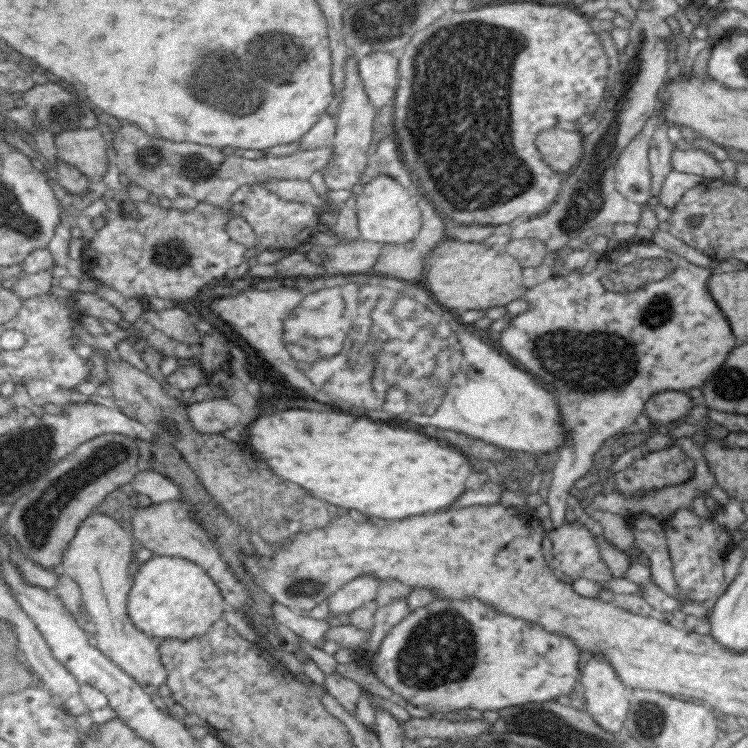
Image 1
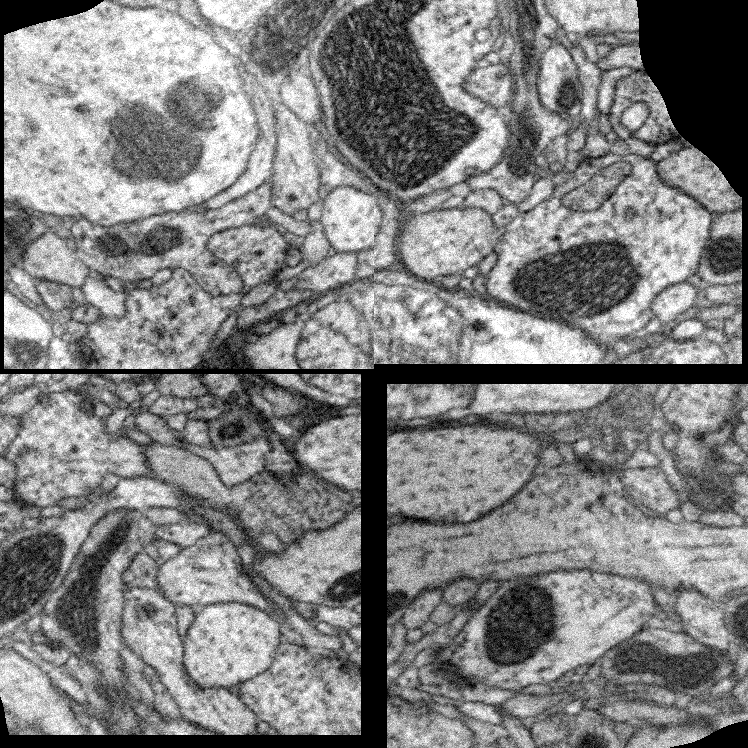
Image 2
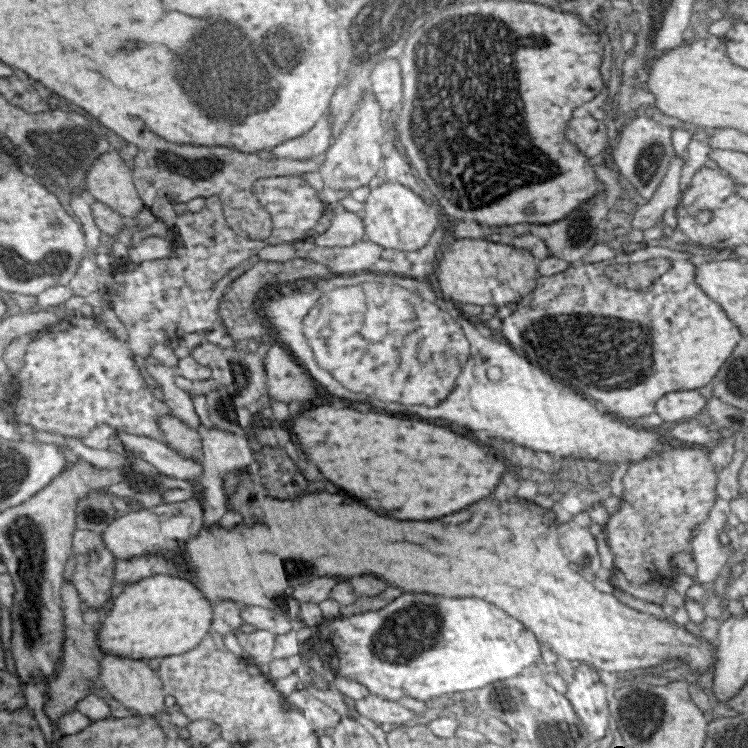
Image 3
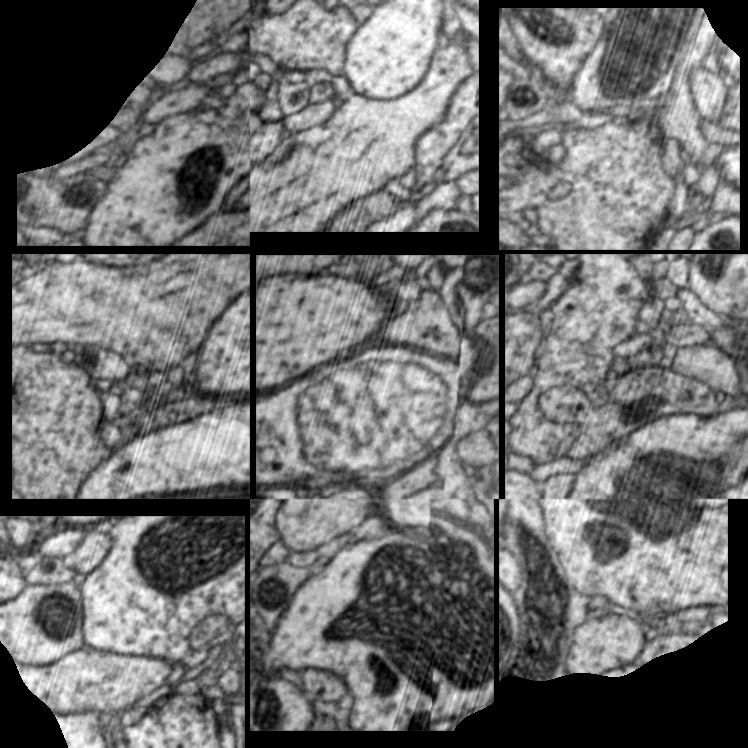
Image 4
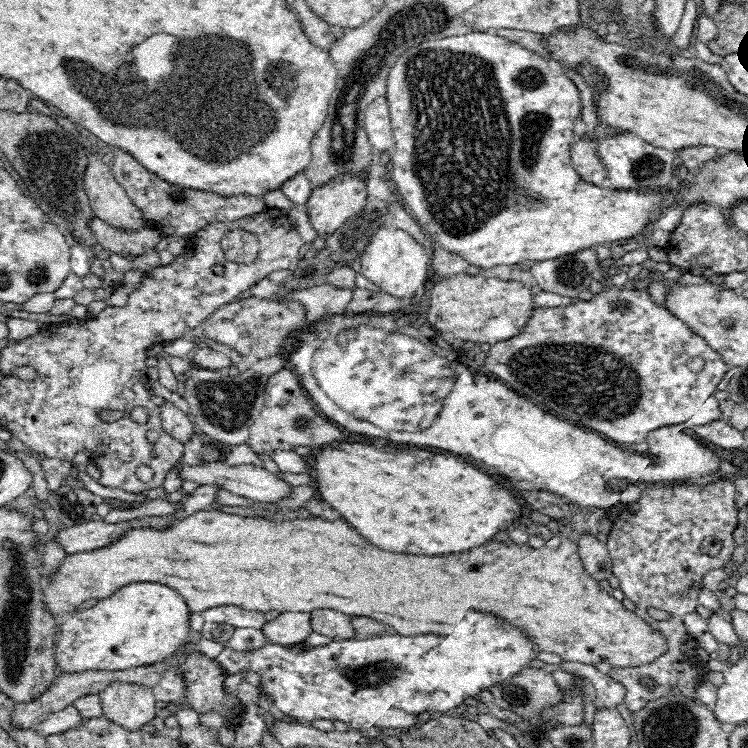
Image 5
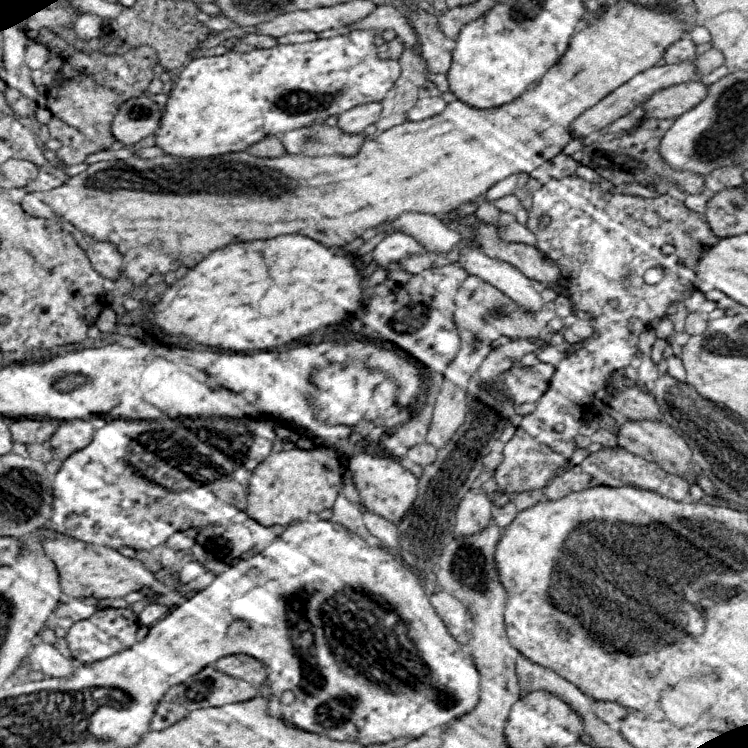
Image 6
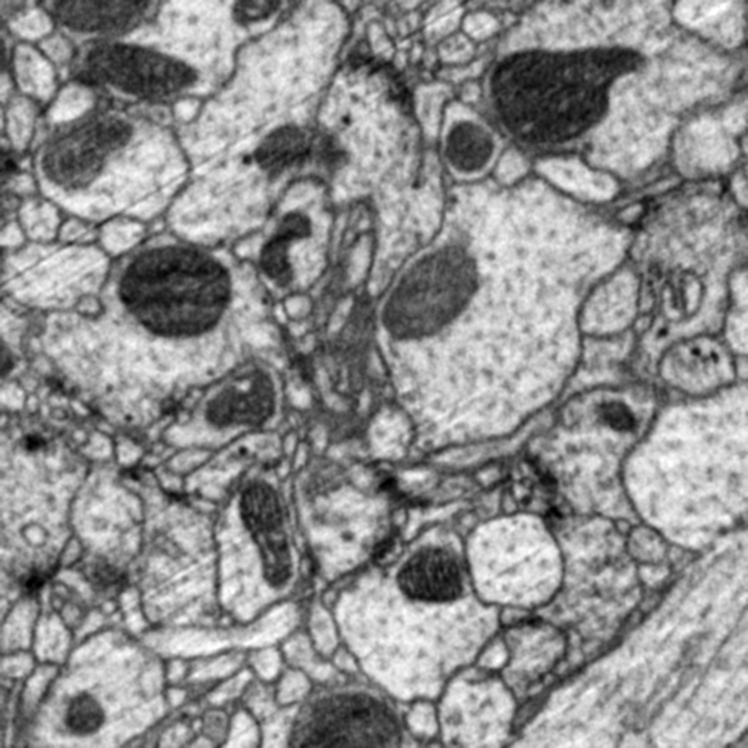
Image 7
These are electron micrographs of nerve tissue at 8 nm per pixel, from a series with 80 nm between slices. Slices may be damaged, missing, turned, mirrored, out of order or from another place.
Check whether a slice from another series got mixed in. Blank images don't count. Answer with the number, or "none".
7

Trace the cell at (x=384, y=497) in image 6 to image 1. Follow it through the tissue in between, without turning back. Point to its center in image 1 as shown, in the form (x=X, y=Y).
(x=387, y=213)

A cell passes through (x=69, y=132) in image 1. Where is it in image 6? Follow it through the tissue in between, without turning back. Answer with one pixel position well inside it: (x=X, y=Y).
(x=655, y=441)

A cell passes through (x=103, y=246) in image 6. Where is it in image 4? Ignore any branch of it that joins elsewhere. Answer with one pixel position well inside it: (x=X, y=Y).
(x=100, y=363)

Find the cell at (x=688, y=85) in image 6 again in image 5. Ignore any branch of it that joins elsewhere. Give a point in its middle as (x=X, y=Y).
(x=23, y=630)

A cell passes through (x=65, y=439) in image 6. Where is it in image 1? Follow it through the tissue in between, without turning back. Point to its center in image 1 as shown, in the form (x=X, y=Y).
(x=665, y=406)

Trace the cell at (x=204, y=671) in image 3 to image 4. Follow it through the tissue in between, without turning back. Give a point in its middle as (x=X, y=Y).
(x=308, y=35)

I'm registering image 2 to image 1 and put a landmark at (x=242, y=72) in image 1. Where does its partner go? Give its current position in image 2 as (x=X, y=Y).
(x=169, y=130)

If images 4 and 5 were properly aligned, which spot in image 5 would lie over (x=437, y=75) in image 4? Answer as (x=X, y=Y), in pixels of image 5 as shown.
(x=116, y=574)

